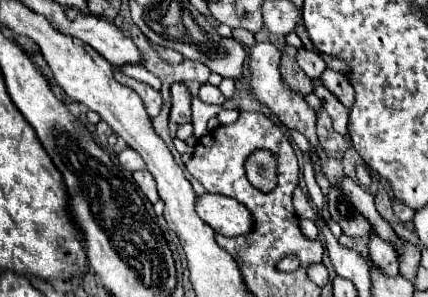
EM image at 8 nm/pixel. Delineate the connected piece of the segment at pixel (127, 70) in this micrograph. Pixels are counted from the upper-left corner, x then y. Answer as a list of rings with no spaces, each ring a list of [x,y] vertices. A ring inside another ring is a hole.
[[[123,65],[123,67],[119,67],[125,75],[129,75],[129,77],[135,77],[135,79],[139,79],[139,81],[143,81],[143,83],[147,83],[147,85],[151,85],[153,89],[161,89],[161,83],[159,83],[159,79],[157,77],[153,77],[151,75],[151,71],[147,71],[143,65]]]

